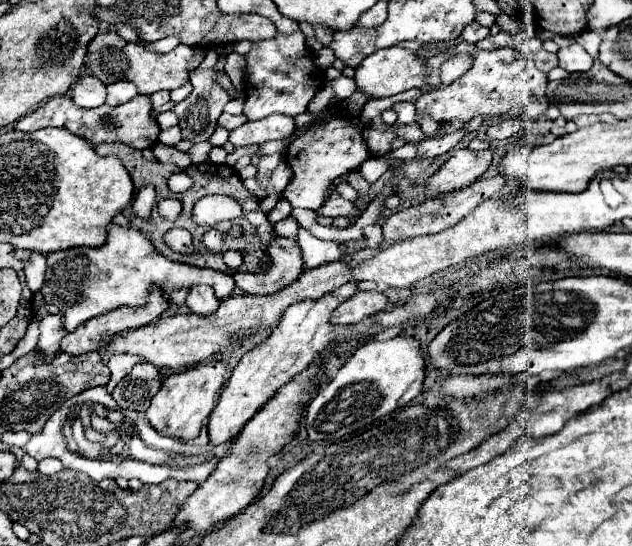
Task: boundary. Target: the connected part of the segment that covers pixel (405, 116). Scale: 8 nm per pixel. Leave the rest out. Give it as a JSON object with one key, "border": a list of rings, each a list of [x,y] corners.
{"border":[[[400,101],[400,103],[394,103],[392,109],[396,111],[400,123],[404,123],[404,125],[406,125],[406,123],[414,123],[414,119],[416,119],[416,107],[414,107],[414,103]]]}

